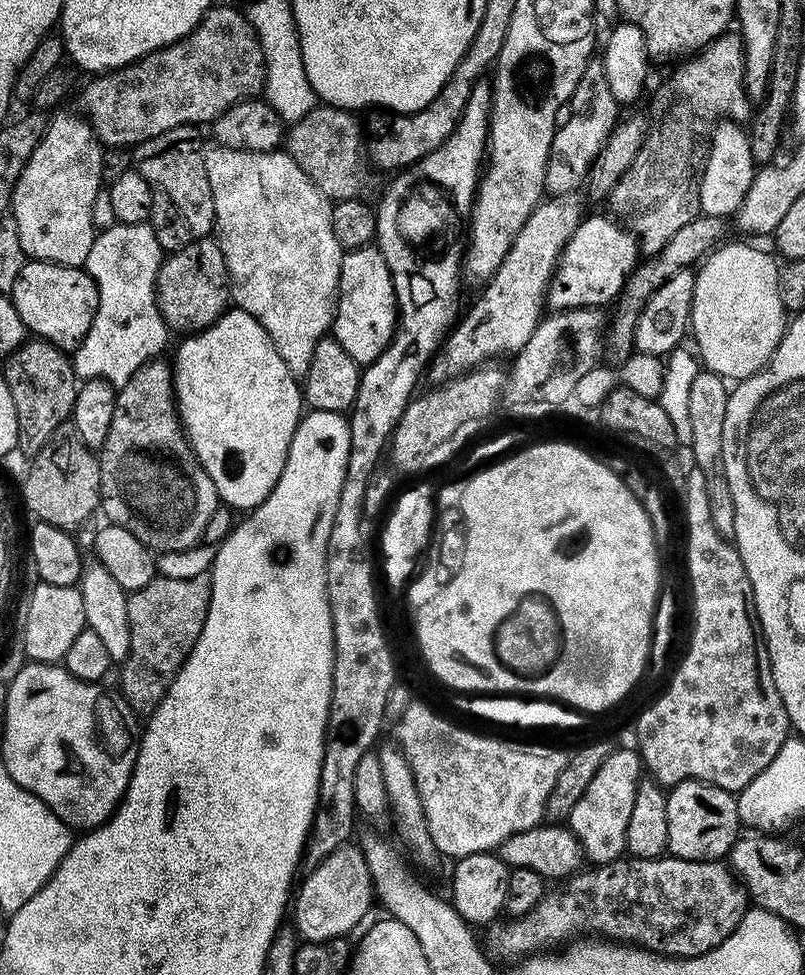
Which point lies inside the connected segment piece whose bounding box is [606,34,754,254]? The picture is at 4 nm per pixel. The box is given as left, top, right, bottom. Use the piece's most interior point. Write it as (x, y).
(660, 192)

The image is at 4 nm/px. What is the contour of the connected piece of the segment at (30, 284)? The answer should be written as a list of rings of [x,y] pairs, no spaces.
[[[33,260],[22,266],[10,295],[25,329],[33,337],[46,340],[72,354],[90,330],[92,315],[96,312],[98,290],[84,268],[64,268],[60,264]]]

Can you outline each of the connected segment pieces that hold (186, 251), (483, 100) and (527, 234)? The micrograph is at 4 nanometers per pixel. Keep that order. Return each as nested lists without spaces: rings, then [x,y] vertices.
[[[205,238],[195,240],[193,244],[187,244],[184,248],[177,248],[172,256],[163,261],[160,271],[155,273],[154,291],[156,293],[156,307],[160,309],[160,317],[169,329],[177,328],[180,334],[191,334],[197,330],[203,330],[212,324],[225,311],[230,300],[230,281],[228,268],[224,264],[224,255],[215,239]]]
[[[481,82],[470,90],[470,98],[462,110],[462,118],[458,122],[458,126],[454,126],[450,138],[446,138],[446,142],[442,142],[442,146],[438,146],[438,150],[434,150],[420,159],[422,168],[426,168],[428,176],[442,180],[442,184],[446,188],[446,196],[450,196],[450,192],[452,192],[452,194],[460,194],[466,202],[475,201],[476,189],[480,182],[482,169],[486,164],[491,118],[492,86],[491,83]]]
[[[576,198],[548,199],[537,204],[530,218],[526,218],[502,266],[498,266],[495,274],[483,285],[481,292],[484,293],[473,302],[469,312],[467,309],[459,317],[458,323],[448,333],[447,343],[430,366],[430,376],[432,372],[436,382],[450,380],[453,376],[462,376],[473,368],[487,365],[503,352],[515,354],[526,346],[526,342],[530,342],[545,311],[545,296],[557,264],[582,219],[579,202],[572,200]]]

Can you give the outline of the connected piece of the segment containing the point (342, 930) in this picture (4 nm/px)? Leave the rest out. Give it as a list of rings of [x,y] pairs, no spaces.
[[[343,846],[334,850],[316,868],[307,873],[309,876],[304,881],[301,879],[295,889],[294,928],[309,944],[321,944],[327,940],[347,937],[347,932],[359,926],[360,919],[368,912],[368,907],[374,904],[372,878],[366,858],[359,847],[350,847]]]

